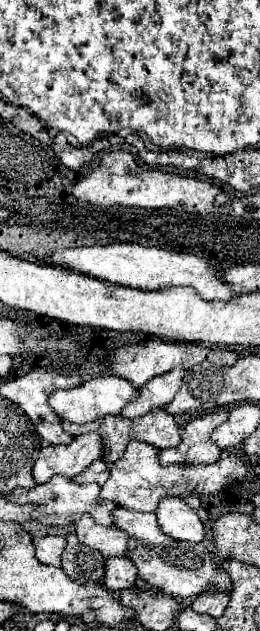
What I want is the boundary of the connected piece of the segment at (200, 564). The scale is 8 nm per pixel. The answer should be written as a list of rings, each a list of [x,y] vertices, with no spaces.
[[[118,506],[112,512],[112,518],[114,518],[114,526],[128,534],[126,556],[136,564],[138,576],[156,590],[180,598],[194,598],[210,588],[228,590],[228,592],[232,590],[230,576],[226,574],[226,570],[220,568],[220,564],[212,558],[212,554],[206,550],[204,544],[180,542],[180,540],[172,540],[170,536],[164,536],[164,532],[160,532],[160,526],[156,524],[154,514],[134,512]]]

